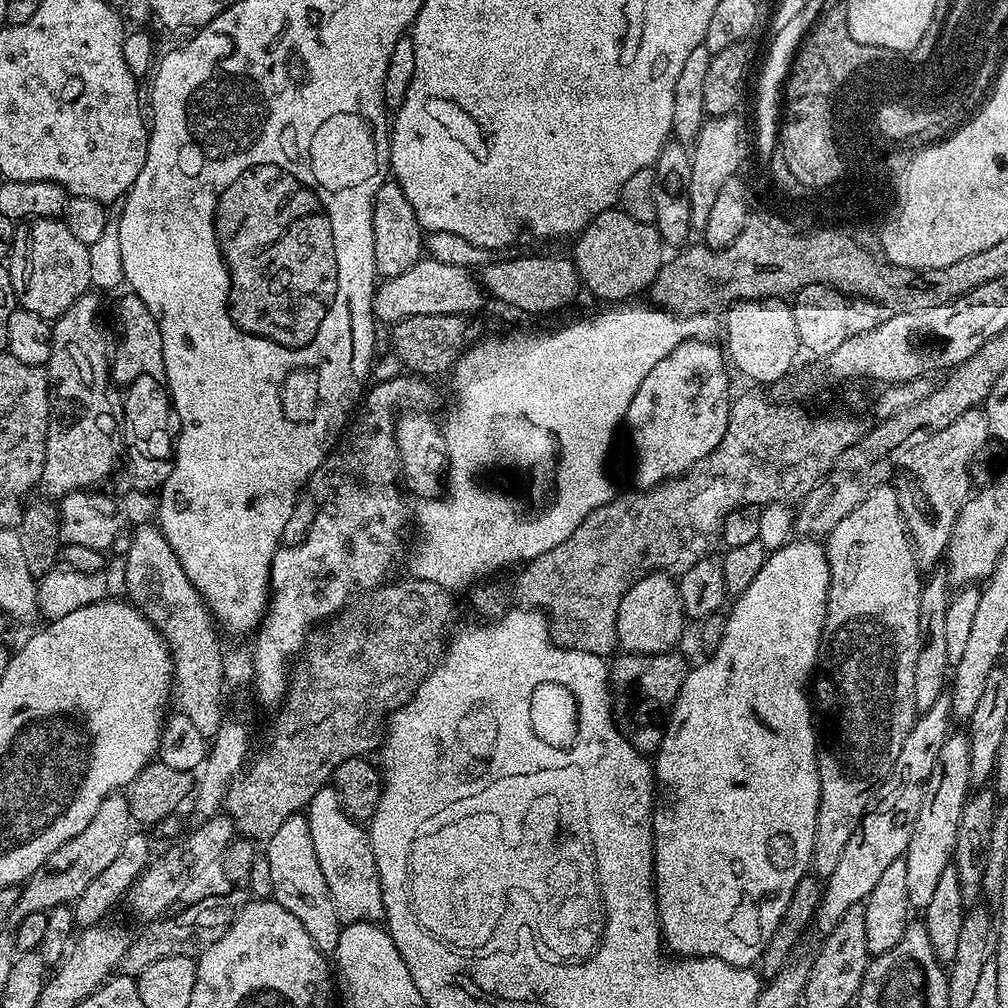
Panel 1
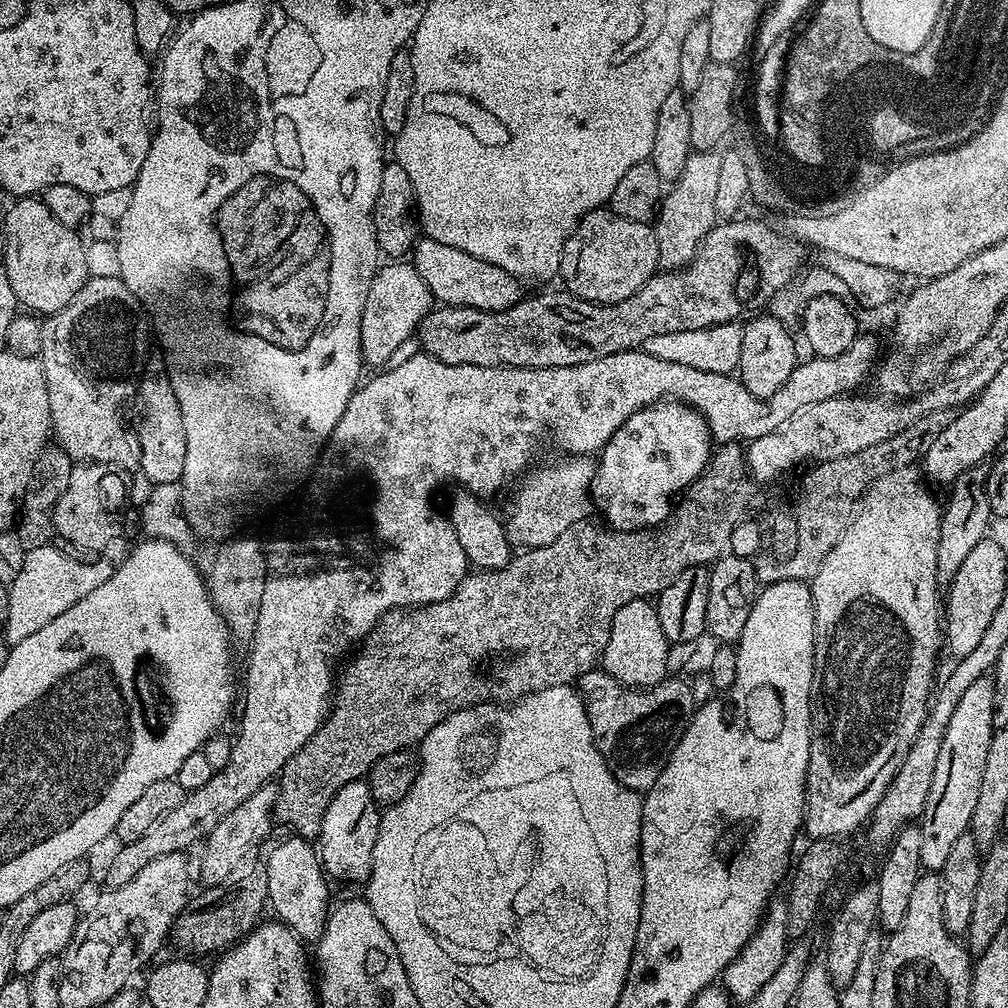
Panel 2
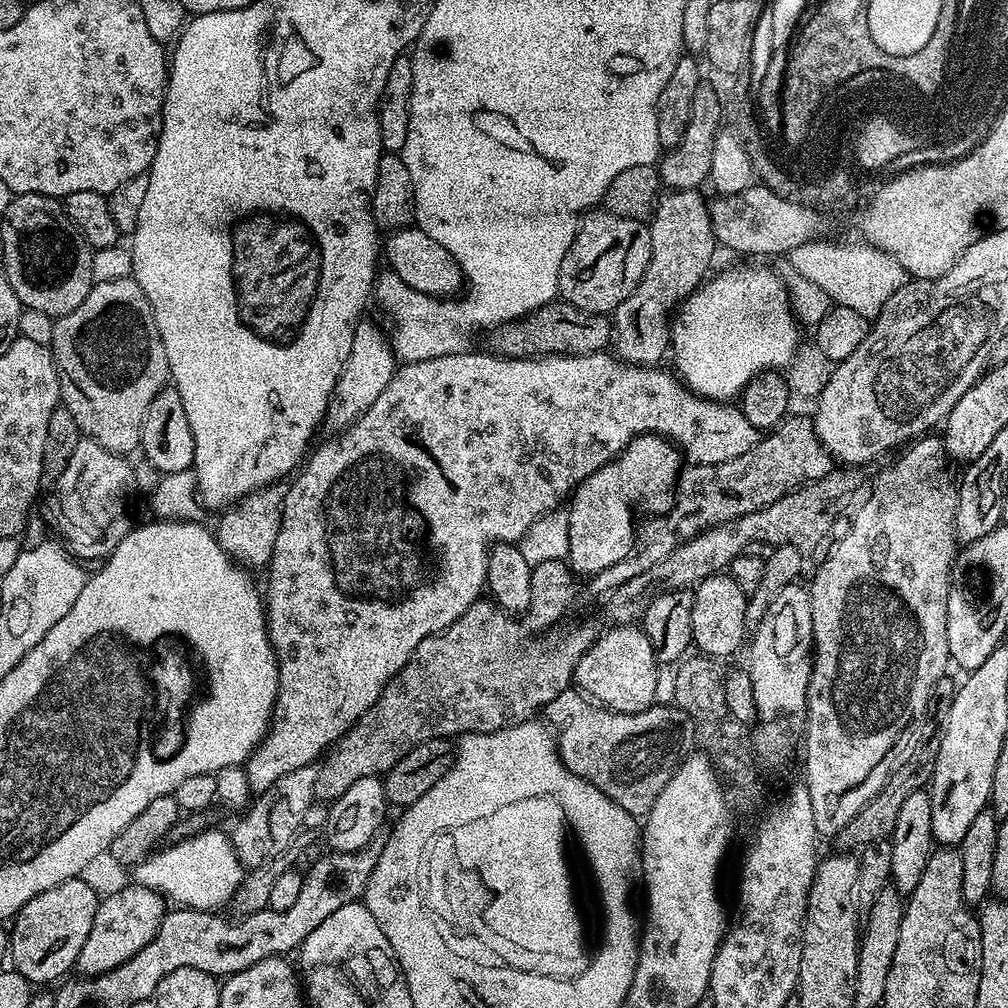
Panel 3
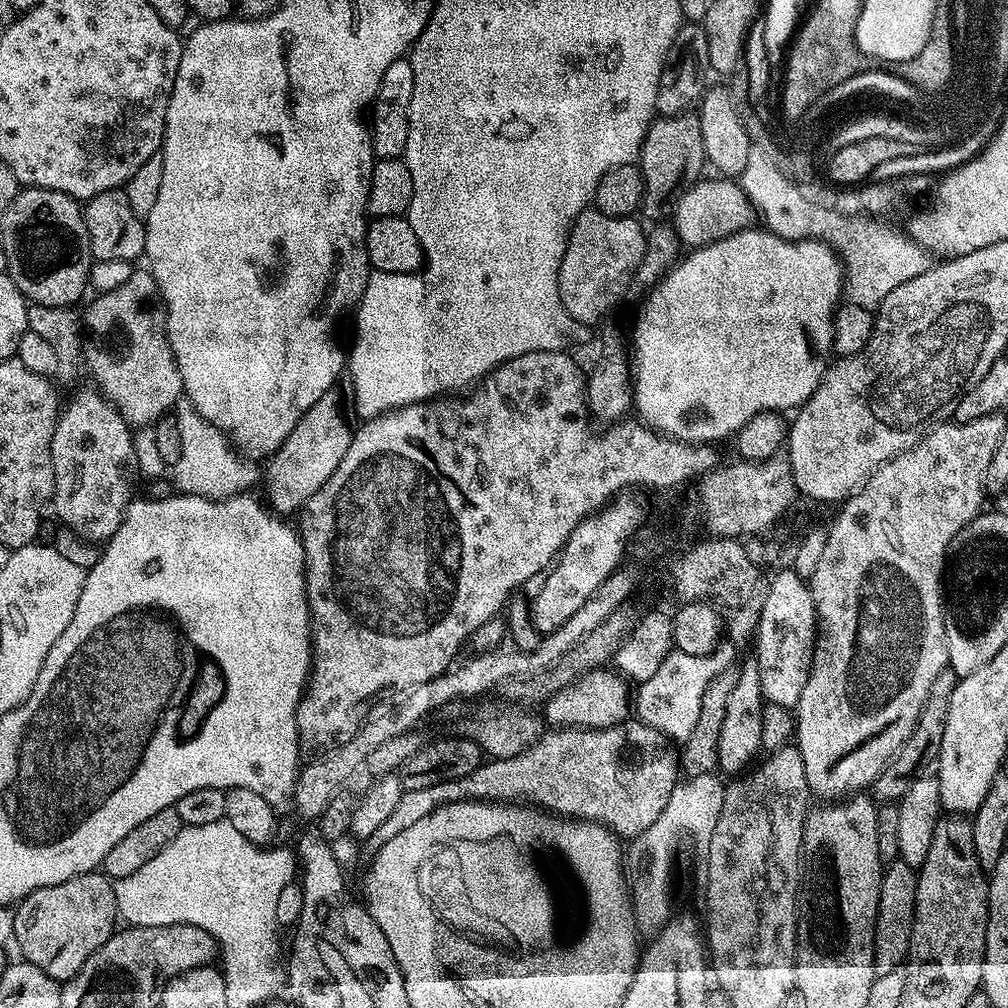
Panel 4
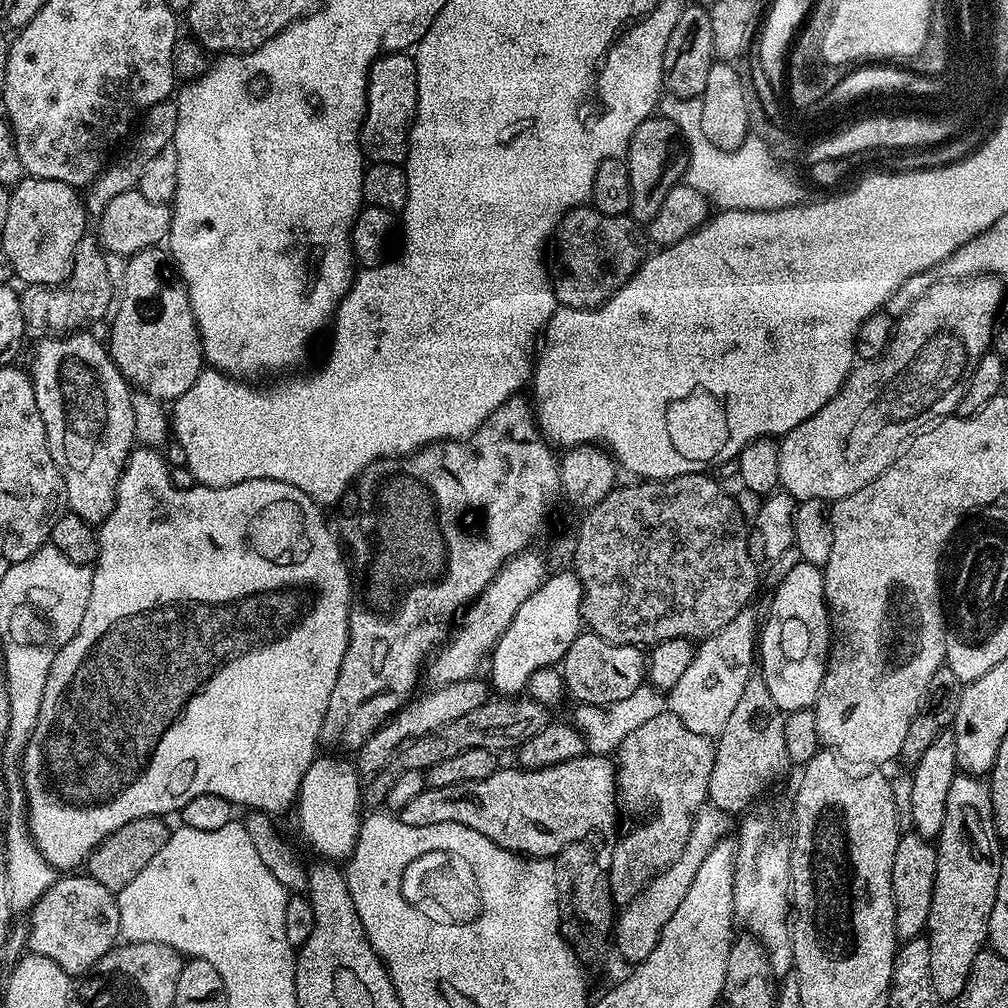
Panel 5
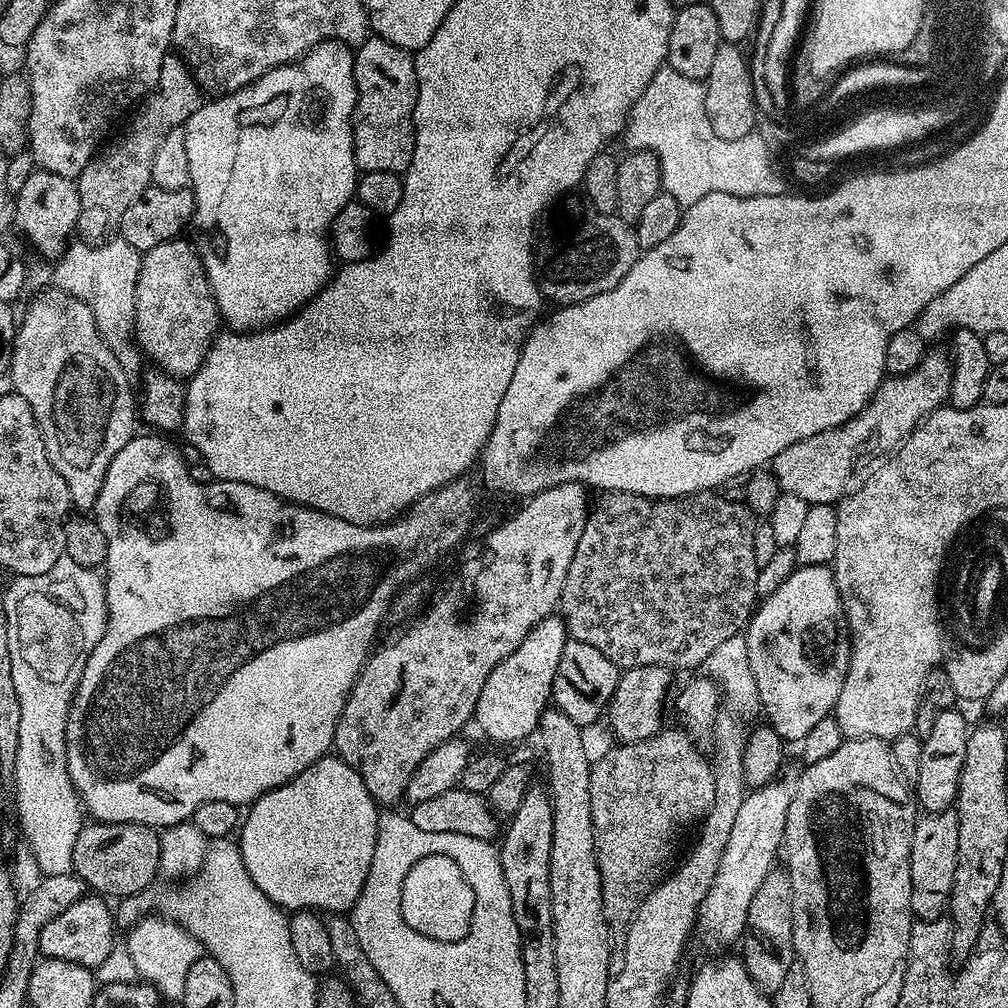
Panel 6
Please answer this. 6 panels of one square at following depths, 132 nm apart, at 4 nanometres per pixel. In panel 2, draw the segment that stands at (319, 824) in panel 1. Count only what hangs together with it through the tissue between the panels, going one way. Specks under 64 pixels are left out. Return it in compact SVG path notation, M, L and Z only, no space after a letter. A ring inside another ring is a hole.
M367 779L346 782L326 806L318 837L318 855L325 873L333 881L345 880L348 884L363 885L372 874L374 842L378 842L381 809L372 796Z

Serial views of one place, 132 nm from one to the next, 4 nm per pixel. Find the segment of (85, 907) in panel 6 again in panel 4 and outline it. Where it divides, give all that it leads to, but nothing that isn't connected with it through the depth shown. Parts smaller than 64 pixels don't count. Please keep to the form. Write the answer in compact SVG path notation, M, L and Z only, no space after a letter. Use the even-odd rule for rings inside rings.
M99 871L34 890L15 905L14 911L12 940L20 947L21 957L57 982L74 978L86 958L118 928L116 890L113 881Z

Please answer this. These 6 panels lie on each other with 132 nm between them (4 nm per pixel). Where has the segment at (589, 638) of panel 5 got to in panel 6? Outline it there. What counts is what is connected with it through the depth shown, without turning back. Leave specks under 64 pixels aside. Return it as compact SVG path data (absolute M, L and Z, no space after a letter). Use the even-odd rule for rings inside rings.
M569 639L562 650L562 662L558 662L558 674L554 674L551 703L579 728L595 724L605 715L614 690L620 681L621 669L616 667L602 650L586 646L586 642Z

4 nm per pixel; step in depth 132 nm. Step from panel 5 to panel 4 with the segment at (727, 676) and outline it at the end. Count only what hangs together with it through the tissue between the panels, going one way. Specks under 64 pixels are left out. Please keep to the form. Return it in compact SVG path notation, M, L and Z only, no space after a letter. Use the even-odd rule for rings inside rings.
M722 642L712 652L705 656L686 654L675 650L658 666L657 672L650 678L639 681L634 692L634 716L637 721L646 726L654 726L662 735L673 741L684 742L698 724L700 707L703 704L703 694L715 679L727 673L737 663L738 648L731 642Z

